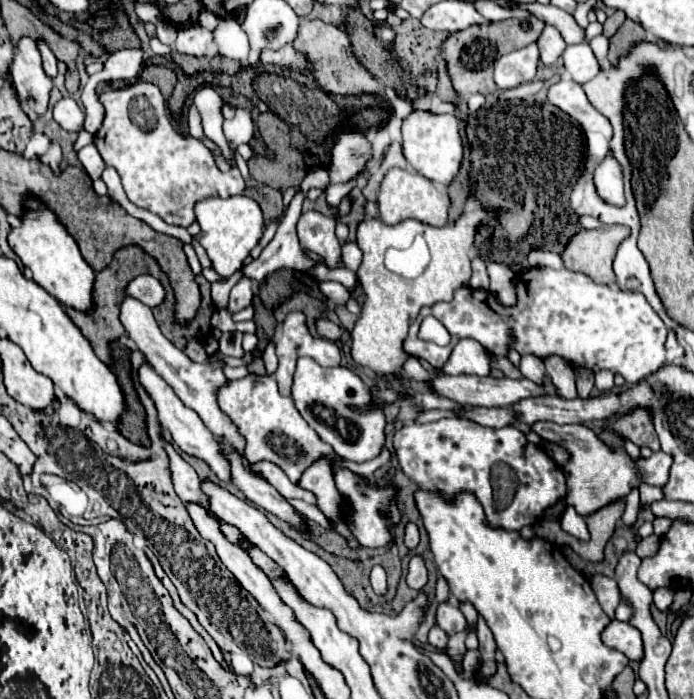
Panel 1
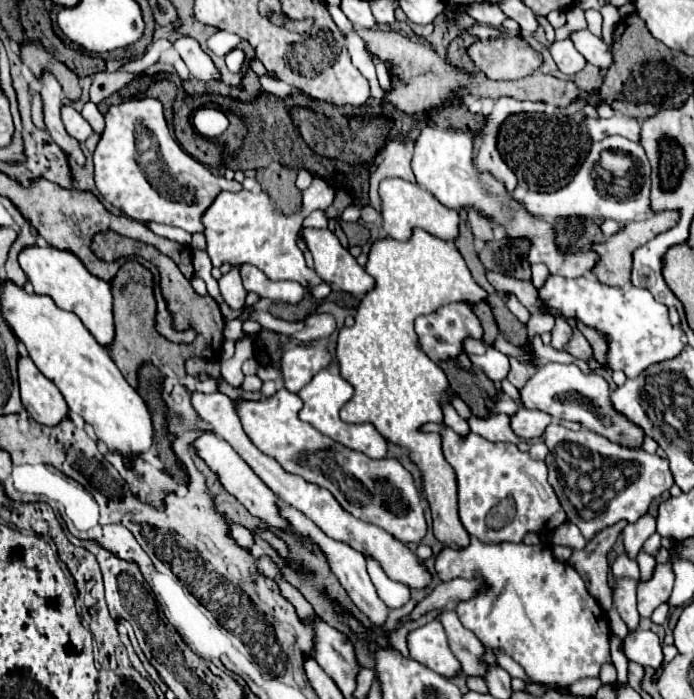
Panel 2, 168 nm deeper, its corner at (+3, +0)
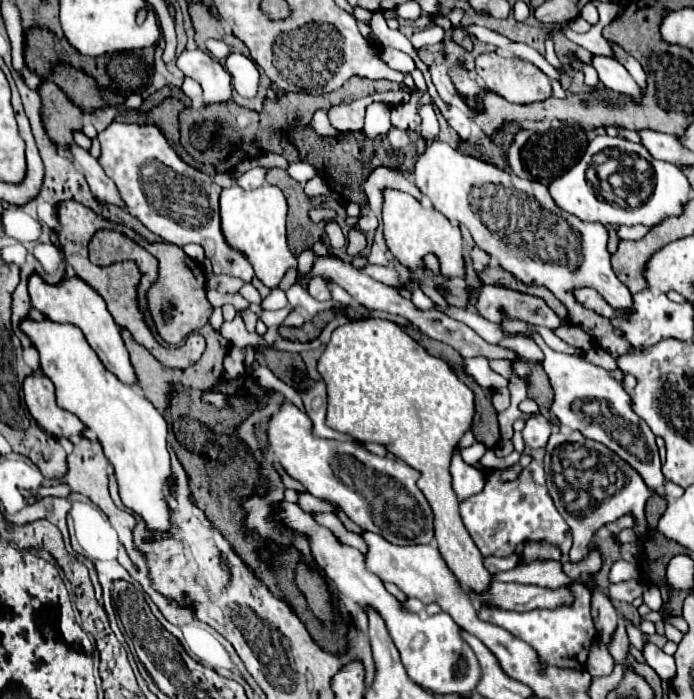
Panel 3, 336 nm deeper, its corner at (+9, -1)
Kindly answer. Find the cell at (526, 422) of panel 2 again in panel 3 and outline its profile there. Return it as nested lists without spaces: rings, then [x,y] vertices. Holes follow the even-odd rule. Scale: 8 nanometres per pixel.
[[[535,416],[535,418],[529,418],[527,426],[523,428],[523,438],[529,448],[545,448],[551,432],[553,432],[553,426],[543,416]]]

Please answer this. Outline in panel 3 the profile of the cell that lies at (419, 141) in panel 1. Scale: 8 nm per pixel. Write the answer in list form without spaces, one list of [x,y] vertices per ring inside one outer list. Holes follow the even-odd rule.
[[[439,140],[431,142],[419,156],[413,178],[433,208],[445,218],[465,224],[475,244],[497,258],[503,270],[511,272],[523,284],[549,288],[567,308],[569,324],[585,330],[597,348],[609,352],[613,358],[633,350],[625,334],[621,334],[609,318],[581,306],[573,294],[577,288],[593,288],[623,316],[633,312],[633,294],[611,270],[611,254],[607,250],[609,230],[603,224],[583,222],[573,214],[565,214],[565,210],[553,202],[545,184],[521,182],[515,174],[465,156]]]

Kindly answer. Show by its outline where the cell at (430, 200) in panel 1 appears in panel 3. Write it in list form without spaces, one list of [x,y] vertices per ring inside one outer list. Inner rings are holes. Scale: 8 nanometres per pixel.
[[[385,190],[383,204],[383,224],[385,224],[385,240],[387,248],[393,256],[409,270],[425,270],[423,258],[425,254],[433,254],[439,260],[439,274],[443,280],[463,278],[465,276],[465,260],[463,260],[463,236],[459,226],[451,224],[441,212],[435,208],[423,206],[413,196],[399,190]]]

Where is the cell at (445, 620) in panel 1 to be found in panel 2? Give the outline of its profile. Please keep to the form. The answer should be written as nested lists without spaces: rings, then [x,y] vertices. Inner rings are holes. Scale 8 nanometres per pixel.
[[[443,611],[439,615],[439,621],[447,633],[447,641],[451,645],[451,651],[455,653],[455,657],[459,657],[461,667],[465,671],[465,675],[485,675],[487,665],[479,661],[479,657],[483,655],[483,645],[481,641],[475,637],[475,633],[471,633],[457,617],[455,611]]]

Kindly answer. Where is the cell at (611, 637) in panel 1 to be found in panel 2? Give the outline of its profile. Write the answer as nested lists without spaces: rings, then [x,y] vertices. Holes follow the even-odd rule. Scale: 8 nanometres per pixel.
[[[629,631],[623,639],[623,653],[629,661],[635,661],[643,667],[659,667],[663,661],[661,641],[653,631]]]

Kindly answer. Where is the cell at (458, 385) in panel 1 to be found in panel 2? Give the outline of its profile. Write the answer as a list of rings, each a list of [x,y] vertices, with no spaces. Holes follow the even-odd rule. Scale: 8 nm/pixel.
[[[547,363],[545,367],[537,369],[533,377],[525,383],[523,389],[519,389],[521,403],[527,409],[539,409],[549,413],[555,419],[569,419],[581,423],[585,429],[595,431],[615,443],[627,445],[627,447],[639,447],[643,441],[643,431],[629,423],[623,415],[619,415],[611,401],[609,401],[609,387],[607,381],[597,373],[581,373],[581,369],[573,363],[561,365],[561,363]]]

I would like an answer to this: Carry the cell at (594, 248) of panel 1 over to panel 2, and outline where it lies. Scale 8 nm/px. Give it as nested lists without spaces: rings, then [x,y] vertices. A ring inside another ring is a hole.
[[[655,213],[651,215],[649,219],[643,219],[643,221],[631,221],[631,223],[625,223],[615,235],[611,237],[605,237],[601,243],[593,243],[591,249],[595,249],[595,255],[599,257],[599,261],[595,261],[595,269],[591,269],[591,273],[605,285],[617,285],[617,287],[623,287],[629,283],[629,275],[631,275],[631,253],[645,245],[651,237],[655,237],[657,233],[663,233],[667,231],[671,225],[677,223],[677,213]]]

